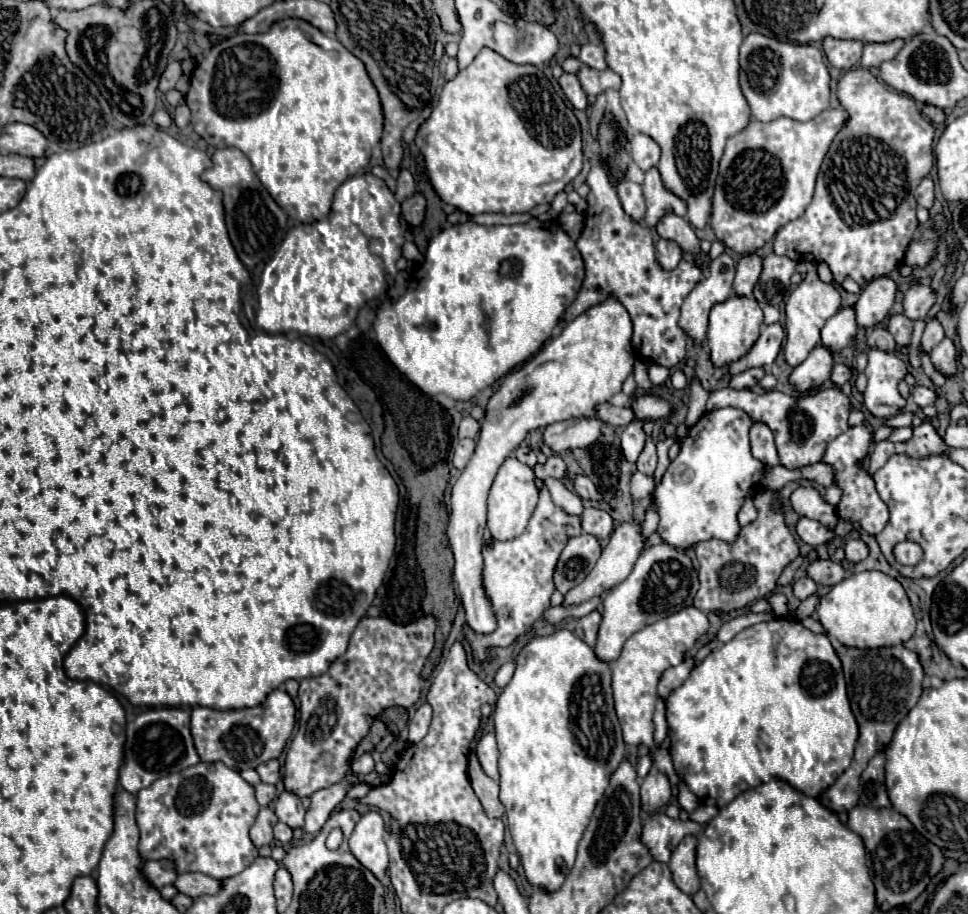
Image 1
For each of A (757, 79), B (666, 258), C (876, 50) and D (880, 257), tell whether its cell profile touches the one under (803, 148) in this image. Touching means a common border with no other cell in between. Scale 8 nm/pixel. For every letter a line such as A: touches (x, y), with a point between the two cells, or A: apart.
A: touches (790, 117)
B: apart
C: apart
D: touches (818, 172)

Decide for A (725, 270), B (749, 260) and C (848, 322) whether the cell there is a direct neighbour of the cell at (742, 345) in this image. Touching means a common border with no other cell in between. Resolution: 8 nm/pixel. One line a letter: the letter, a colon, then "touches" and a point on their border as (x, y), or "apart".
A: touches (709, 313)
B: touches (742, 295)
C: apart

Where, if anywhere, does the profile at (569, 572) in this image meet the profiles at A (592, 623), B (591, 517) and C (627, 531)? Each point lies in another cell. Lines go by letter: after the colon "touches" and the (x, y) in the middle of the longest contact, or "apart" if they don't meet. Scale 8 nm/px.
A: apart
B: touches (592, 535)
C: touches (589, 573)

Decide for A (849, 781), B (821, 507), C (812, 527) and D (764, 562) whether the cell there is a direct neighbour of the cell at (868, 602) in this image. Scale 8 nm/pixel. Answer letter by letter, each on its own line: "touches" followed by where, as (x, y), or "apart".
A: touches (864, 648)
B: apart
C: apart
D: apart

